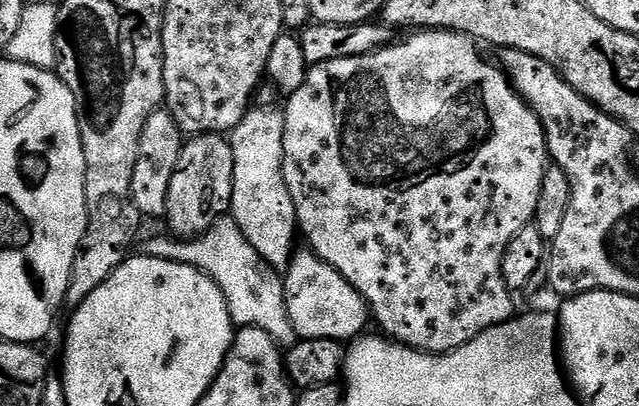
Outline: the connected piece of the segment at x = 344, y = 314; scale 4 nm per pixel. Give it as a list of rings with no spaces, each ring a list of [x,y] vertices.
[[[298,250],[290,257],[290,265],[284,270],[282,289],[286,295],[286,313],[295,337],[304,340],[350,342],[361,337],[367,331],[366,323],[371,323],[370,307],[366,305],[366,299],[358,293],[356,286],[347,282],[340,270],[328,266],[328,262],[324,262],[312,251]]]

